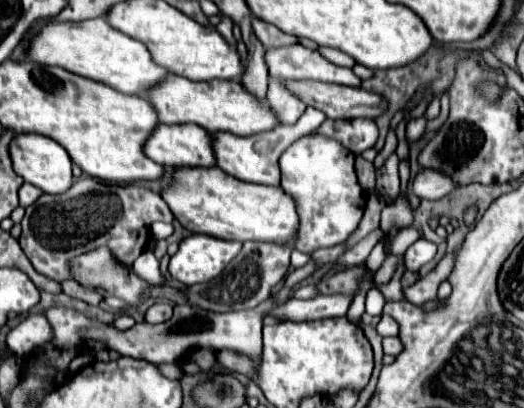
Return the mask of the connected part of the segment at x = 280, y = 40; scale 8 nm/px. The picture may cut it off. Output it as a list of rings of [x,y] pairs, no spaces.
[[[253,17],[253,31],[255,31],[257,39],[259,39],[265,47],[285,47],[285,45],[295,45],[295,43],[299,43],[297,37],[287,35],[287,33],[281,33],[275,25],[265,23],[265,21],[261,21],[261,19],[255,19],[255,17]]]

